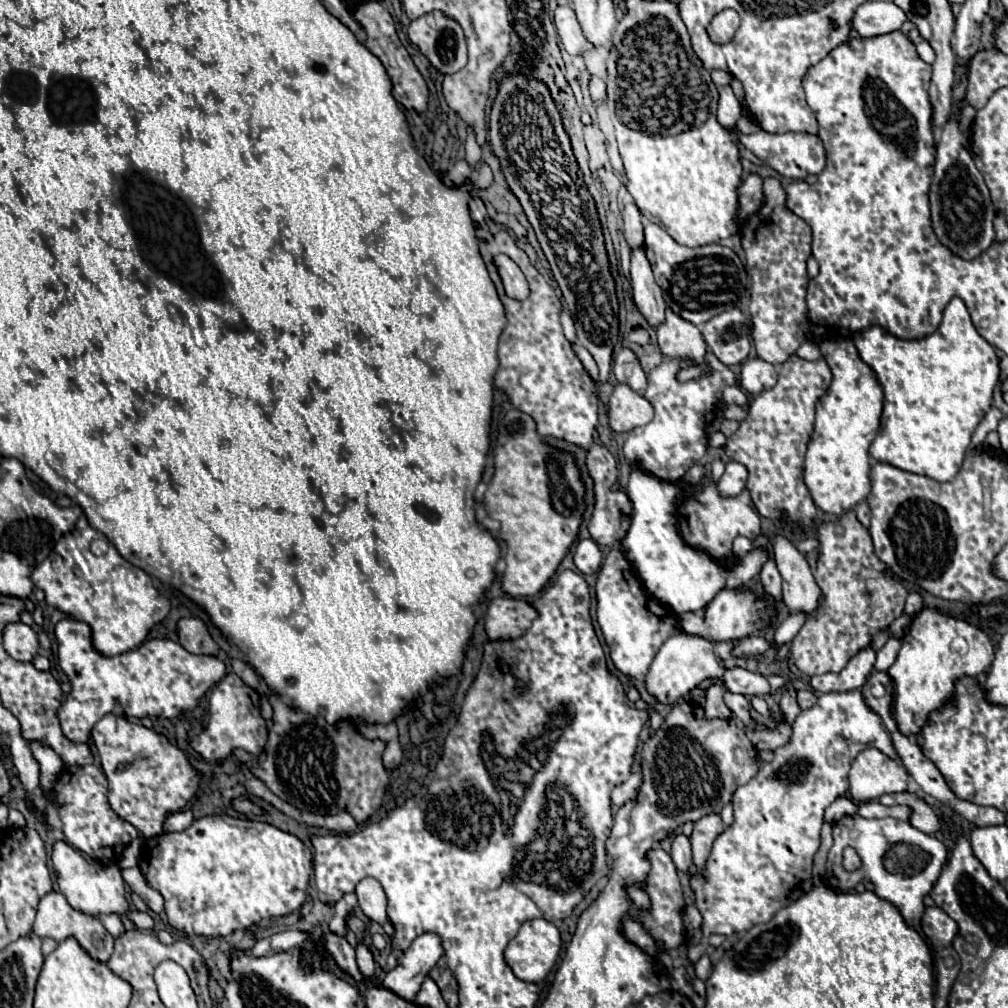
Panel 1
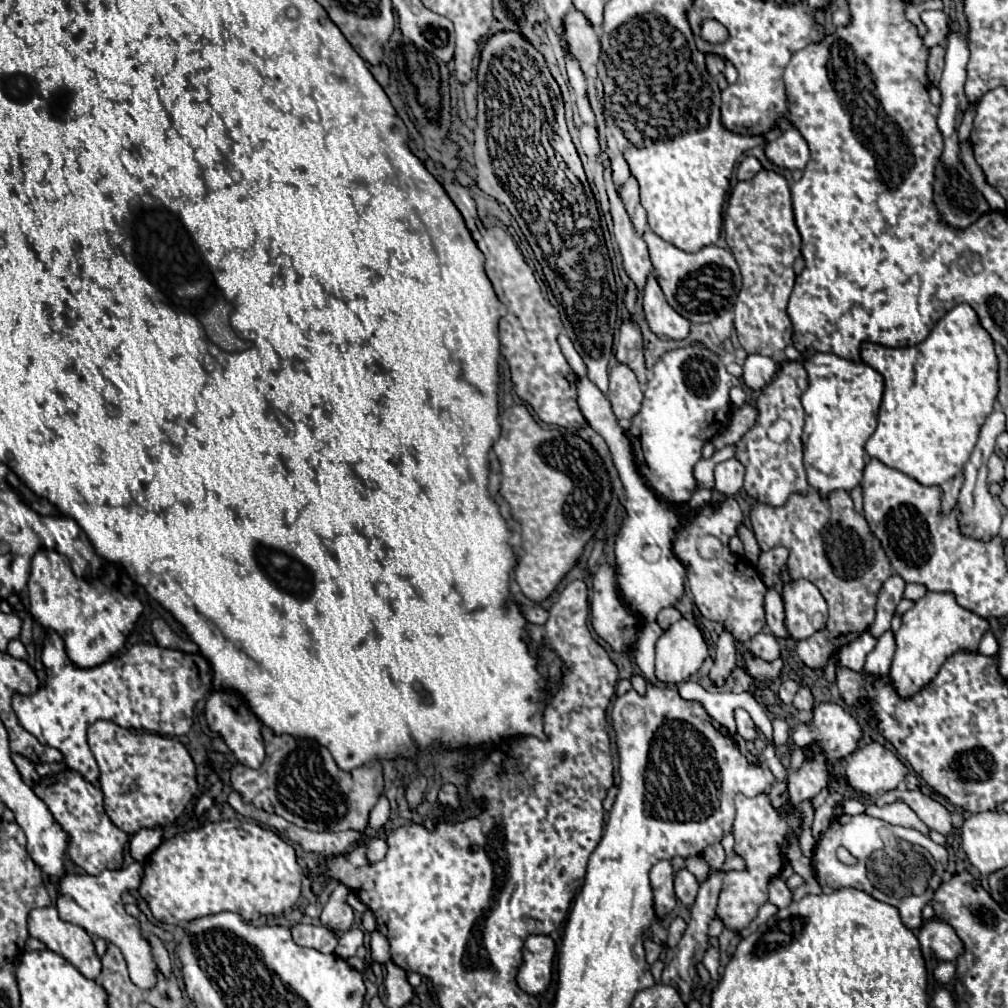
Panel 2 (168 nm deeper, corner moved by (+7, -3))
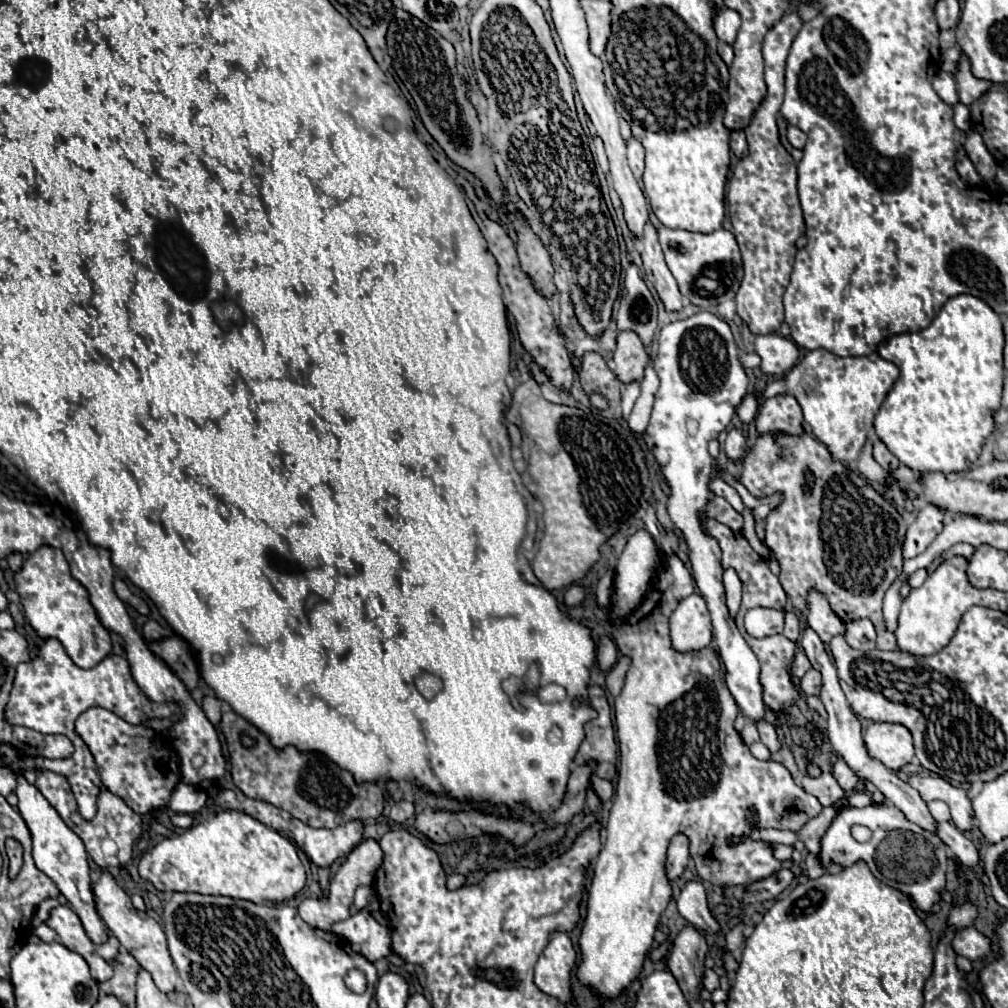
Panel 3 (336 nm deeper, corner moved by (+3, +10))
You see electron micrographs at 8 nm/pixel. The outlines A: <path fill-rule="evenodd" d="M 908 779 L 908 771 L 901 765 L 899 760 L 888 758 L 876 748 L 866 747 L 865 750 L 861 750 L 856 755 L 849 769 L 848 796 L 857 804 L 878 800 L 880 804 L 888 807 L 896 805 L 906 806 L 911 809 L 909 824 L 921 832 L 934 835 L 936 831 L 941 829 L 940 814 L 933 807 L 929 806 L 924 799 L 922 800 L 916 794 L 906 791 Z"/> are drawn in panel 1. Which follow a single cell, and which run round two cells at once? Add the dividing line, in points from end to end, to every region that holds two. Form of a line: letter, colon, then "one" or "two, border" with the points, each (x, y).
A: two, border (906, 791), (884, 793), (877, 799)

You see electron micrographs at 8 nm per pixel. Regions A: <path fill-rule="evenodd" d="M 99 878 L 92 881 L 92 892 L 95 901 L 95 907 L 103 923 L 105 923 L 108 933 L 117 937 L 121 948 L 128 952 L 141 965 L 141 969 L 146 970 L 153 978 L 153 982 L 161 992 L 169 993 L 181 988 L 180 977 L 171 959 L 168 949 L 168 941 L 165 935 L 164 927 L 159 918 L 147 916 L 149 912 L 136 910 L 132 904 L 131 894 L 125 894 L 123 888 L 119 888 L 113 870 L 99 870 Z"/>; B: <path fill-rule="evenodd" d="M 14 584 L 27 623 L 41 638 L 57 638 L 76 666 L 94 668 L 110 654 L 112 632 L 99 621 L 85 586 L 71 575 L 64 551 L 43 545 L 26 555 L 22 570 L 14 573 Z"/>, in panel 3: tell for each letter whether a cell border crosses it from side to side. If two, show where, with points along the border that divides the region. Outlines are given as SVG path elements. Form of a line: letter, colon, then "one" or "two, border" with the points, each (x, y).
A: one
B: one

